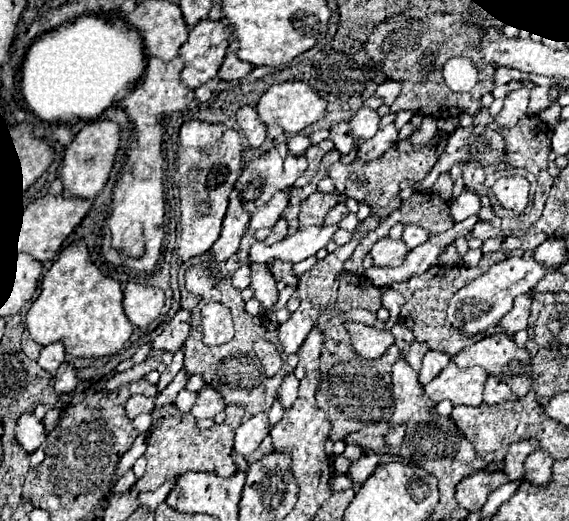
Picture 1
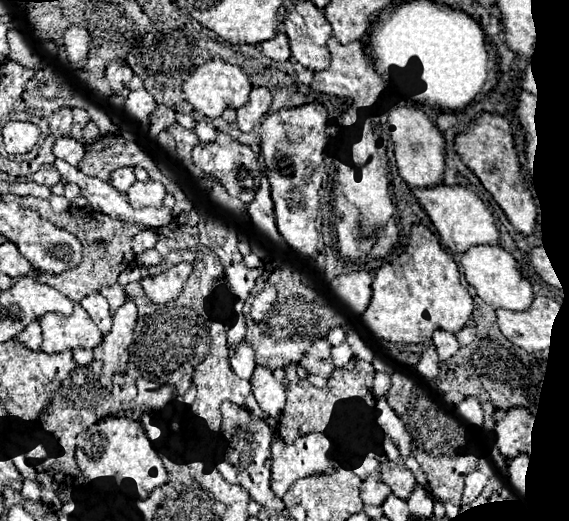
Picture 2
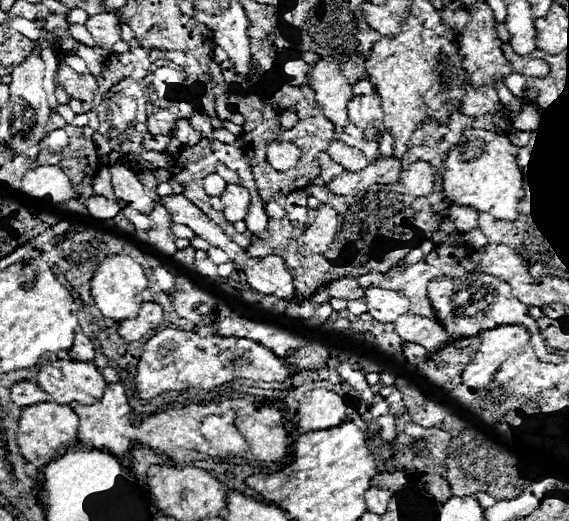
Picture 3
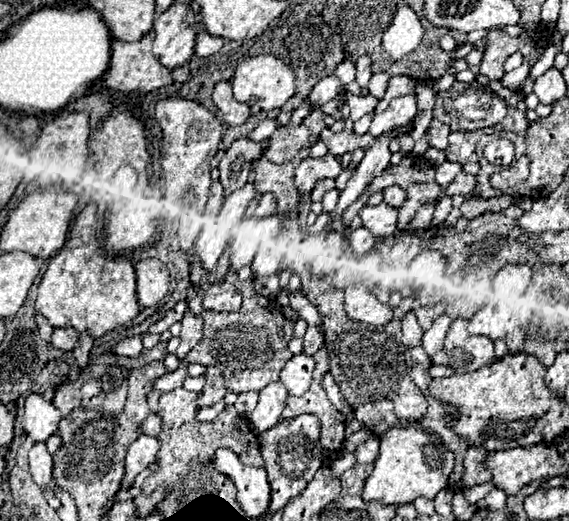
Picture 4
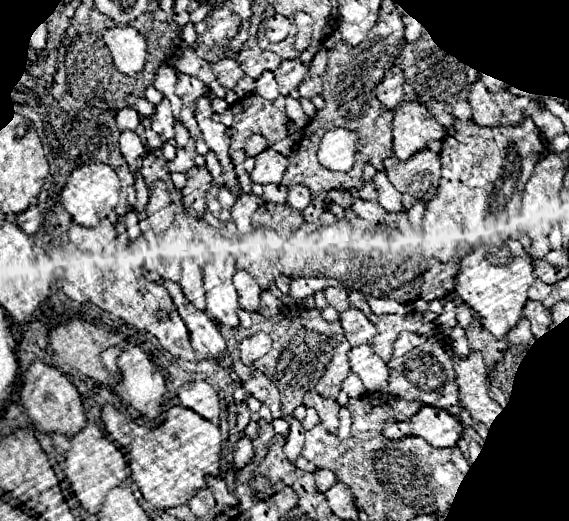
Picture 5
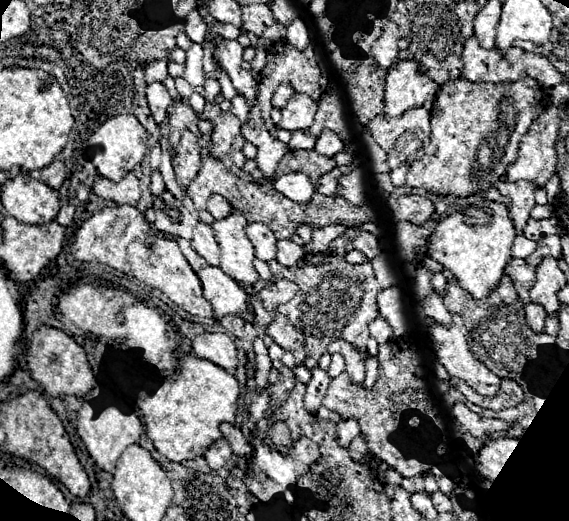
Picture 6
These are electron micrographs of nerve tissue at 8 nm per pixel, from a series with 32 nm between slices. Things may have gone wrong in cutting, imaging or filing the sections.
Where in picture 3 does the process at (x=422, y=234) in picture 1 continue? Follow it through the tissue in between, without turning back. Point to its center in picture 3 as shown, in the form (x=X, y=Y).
(x=214, y=184)

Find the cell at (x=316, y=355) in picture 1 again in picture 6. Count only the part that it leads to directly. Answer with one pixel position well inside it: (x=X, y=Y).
(x=365, y=241)

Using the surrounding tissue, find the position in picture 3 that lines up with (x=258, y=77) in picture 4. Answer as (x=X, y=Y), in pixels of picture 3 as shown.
(x=115, y=295)

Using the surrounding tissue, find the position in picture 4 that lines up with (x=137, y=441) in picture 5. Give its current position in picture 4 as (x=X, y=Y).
(x=81, y=249)

